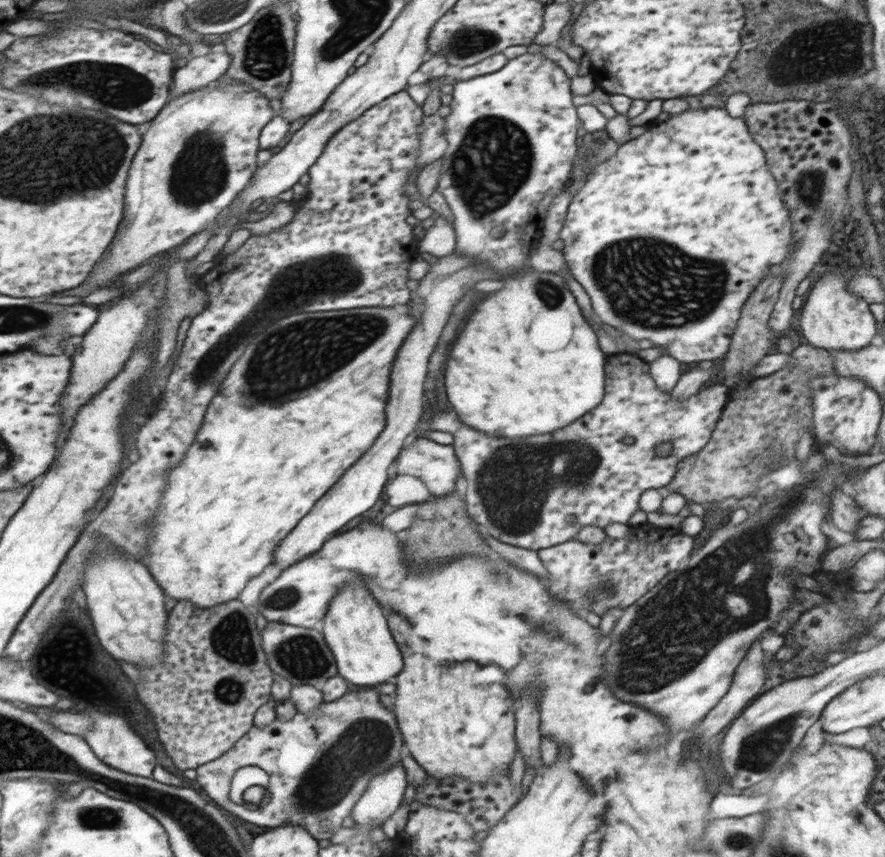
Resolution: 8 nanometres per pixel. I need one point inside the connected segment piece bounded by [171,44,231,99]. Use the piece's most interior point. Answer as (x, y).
(198, 72)

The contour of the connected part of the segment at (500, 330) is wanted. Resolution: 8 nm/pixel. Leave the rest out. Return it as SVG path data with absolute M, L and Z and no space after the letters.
M527 266L523 272L511 274L503 281L502 290L488 294L480 304L476 304L474 314L460 332L460 342L454 342L444 374L446 392L458 418L474 430L494 438L548 434L572 424L602 403L606 355L599 348L595 331L580 314L580 306L560 275L538 272Z

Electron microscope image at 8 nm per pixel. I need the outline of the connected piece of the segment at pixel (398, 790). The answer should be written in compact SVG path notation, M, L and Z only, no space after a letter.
M401 761L386 772L381 772L368 783L364 794L351 812L356 825L384 825L396 812L408 786L406 771Z

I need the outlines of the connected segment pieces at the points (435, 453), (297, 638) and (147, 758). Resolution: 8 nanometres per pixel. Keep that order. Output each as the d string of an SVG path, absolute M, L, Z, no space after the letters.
M419 437L401 450L396 459L396 474L414 476L426 484L435 496L446 496L456 490L456 478L462 476L453 445L436 443Z
M269 622L261 630L261 641L273 674L286 678L292 687L310 685L321 690L328 678L339 674L334 655L319 627L304 628Z
M96 711L88 712L85 715L93 720L93 724L82 737L100 761L132 775L146 778L152 776L152 770L156 766L156 756L148 746L148 742L144 742L142 736L138 736L138 732L134 732L130 728L126 718L114 716L114 714L98 714Z

